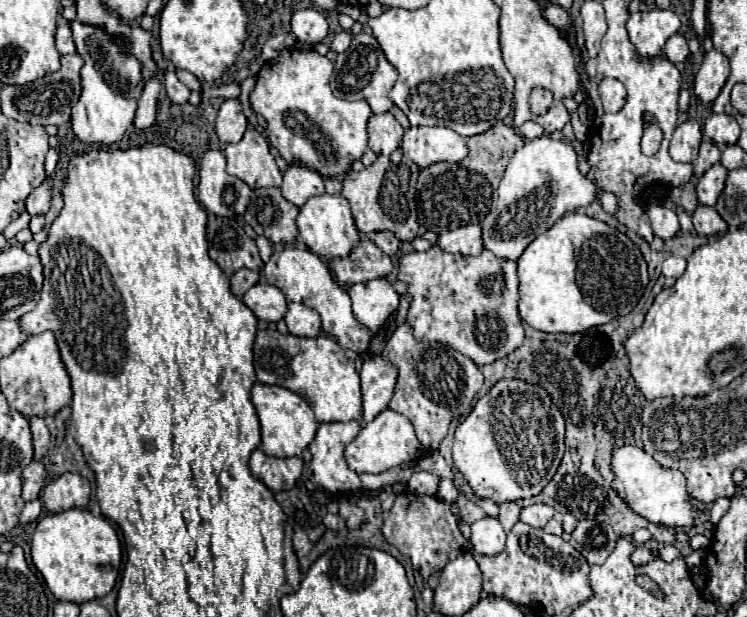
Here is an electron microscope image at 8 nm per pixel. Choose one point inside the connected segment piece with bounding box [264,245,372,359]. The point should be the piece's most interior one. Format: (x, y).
(302, 275)

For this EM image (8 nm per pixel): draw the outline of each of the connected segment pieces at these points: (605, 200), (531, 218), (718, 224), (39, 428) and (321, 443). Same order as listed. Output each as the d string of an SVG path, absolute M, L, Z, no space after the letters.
M604 191L604 195L600 195L600 203L602 203L604 211L606 211L606 213L610 213L610 215L614 215L614 213L618 211L618 199L616 199L616 195L614 195L614 193Z
M548 135L526 141L524 147L520 147L514 157L510 159L506 173L500 181L498 187L498 205L494 213L488 213L486 219L482 221L482 239L484 239L484 247L490 249L496 257L500 259L510 259L510 261L518 261L518 257L522 255L522 251L544 231L548 231L564 213L568 211L576 211L582 205L590 205L596 201L596 185L594 181L590 181L586 175L582 175L578 171L578 163L576 157L578 153L574 151L572 143L564 143L566 139L552 139Z
M698 205L698 209L692 215L692 221L694 221L696 233L706 235L706 237L724 235L728 229L724 219L718 215L718 211L714 207L706 207L706 205Z
M30 417L30 429L34 435L34 459L44 459L48 453L48 445L50 445L50 431L44 423L44 419L40 417Z
M348 421L348 423L322 423L318 427L318 433L314 441L310 443L312 461L308 467L308 479L316 485L322 485L324 489L332 493L350 493L360 489L360 477L356 471L352 471L344 459L344 447L350 443L360 431L360 421Z

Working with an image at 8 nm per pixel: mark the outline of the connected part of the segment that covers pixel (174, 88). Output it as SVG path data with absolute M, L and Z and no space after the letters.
M166 71L164 87L166 87L170 101L174 101L174 103L186 103L188 97L190 97L190 89L176 77L174 71Z

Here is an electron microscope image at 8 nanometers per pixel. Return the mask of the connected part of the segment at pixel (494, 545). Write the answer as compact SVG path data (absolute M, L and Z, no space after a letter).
M484 517L470 527L470 543L478 555L498 555L504 551L506 533L498 519Z

